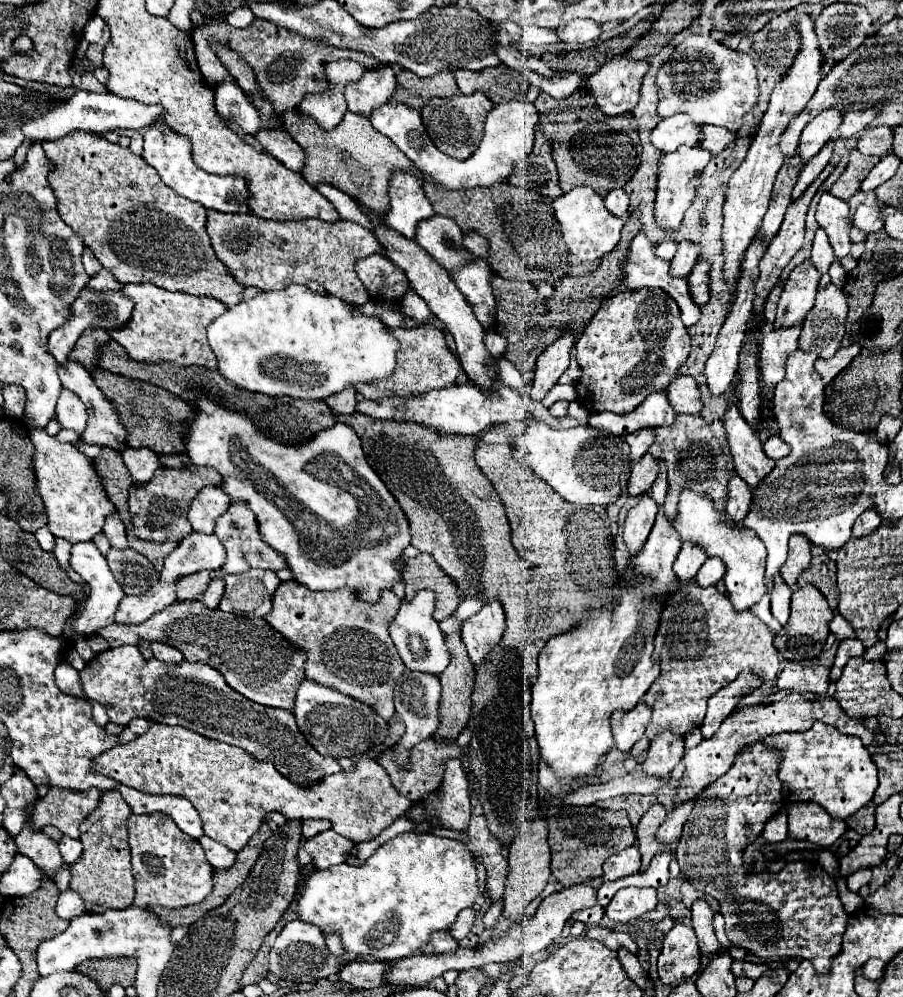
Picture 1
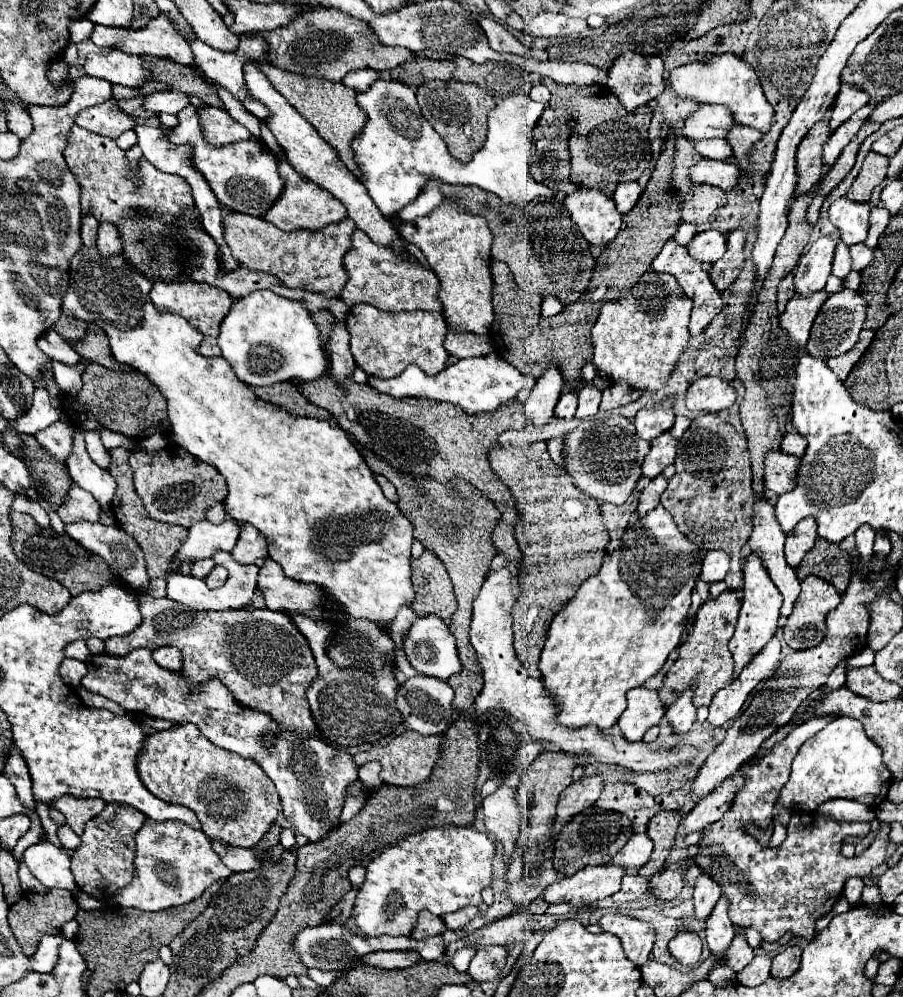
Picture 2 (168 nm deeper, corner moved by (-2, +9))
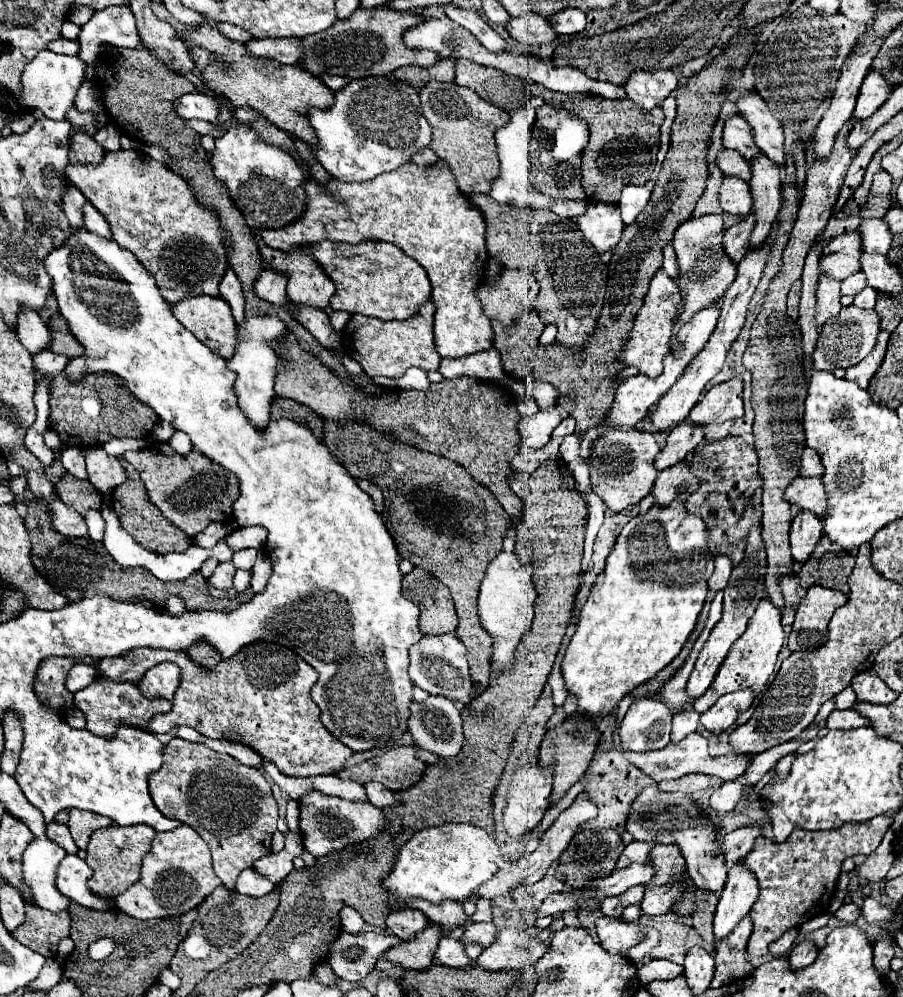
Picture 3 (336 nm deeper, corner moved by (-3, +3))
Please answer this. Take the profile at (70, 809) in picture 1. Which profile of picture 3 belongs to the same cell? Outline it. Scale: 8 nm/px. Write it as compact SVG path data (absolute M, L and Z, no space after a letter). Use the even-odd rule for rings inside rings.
M72 808L68 826L70 826L70 832L72 832L72 838L74 838L76 846L78 848L86 848L88 840L90 840L90 834L94 830L98 830L98 828L112 826L112 820L106 818L106 816L94 814L94 812L82 812L82 810L74 810Z

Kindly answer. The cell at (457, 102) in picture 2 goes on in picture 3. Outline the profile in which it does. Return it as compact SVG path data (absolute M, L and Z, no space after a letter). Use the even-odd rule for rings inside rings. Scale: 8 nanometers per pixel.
M428 82L420 90L422 112L432 126L432 144L430 148L448 164L452 170L460 192L488 194L490 180L498 176L498 156L494 144L494 132L506 124L508 114L490 102L482 100L474 90L462 88L458 84Z

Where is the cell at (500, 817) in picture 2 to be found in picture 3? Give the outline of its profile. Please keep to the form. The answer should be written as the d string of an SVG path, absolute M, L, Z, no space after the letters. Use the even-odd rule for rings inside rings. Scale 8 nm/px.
M538 764L518 770L506 794L506 808L502 814L504 830L510 838L520 840L526 832L536 828L548 808L548 796L552 778L548 770L540 770Z

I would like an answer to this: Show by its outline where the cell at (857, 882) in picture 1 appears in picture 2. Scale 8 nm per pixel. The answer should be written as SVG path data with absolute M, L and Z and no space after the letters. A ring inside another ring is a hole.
M849 878L847 882L845 882L845 890L843 890L843 894L845 894L845 898L847 898L847 902L849 902L849 906L859 906L861 904L861 890L863 890L863 880L861 878Z

